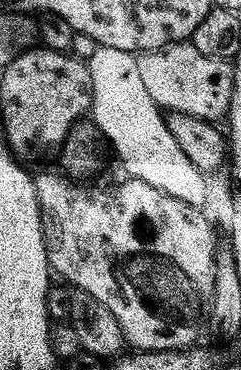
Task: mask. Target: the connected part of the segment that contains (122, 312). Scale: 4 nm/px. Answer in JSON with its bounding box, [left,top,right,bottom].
[34,173,220,351]

